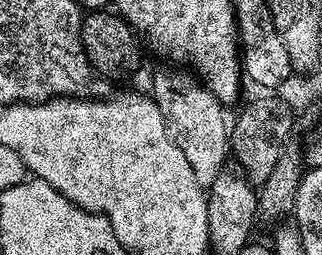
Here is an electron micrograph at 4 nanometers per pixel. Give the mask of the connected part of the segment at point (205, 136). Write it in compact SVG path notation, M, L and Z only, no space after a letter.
M183 68L157 69L149 92L161 110L161 118L165 118L173 142L177 142L177 150L181 150L189 161L193 178L197 178L199 185L206 190L229 158L229 120L223 117L224 105L206 84L194 71Z

